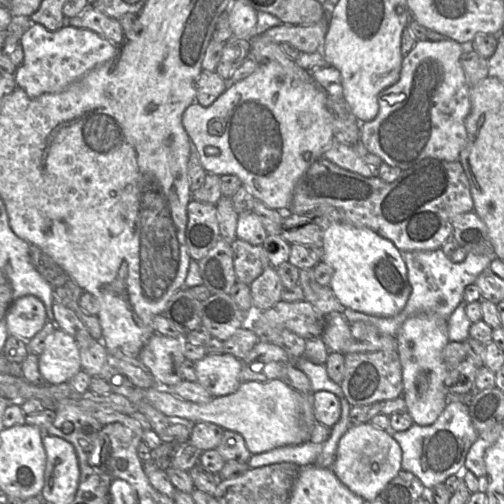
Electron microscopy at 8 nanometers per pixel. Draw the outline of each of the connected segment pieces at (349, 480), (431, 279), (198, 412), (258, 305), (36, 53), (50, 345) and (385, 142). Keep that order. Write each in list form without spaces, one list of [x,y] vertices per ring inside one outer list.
[[[371,421],[352,425],[340,438],[331,469],[354,493],[364,500],[373,500],[402,469],[400,444],[385,429]]]
[[[441,248],[431,251],[401,252],[407,266],[411,295],[404,309],[392,317],[373,316],[342,308],[346,319],[352,323],[366,321],[376,326],[381,332],[396,336],[403,322],[419,313],[433,313],[448,319],[456,307],[464,300],[464,290],[469,284],[475,283],[478,276],[489,266],[492,256],[469,252],[461,263],[453,262]]]
[[[279,378],[268,381],[241,381],[233,393],[212,397],[205,403],[184,400],[170,389],[161,387],[144,389],[144,391],[148,402],[169,417],[172,422],[208,421],[224,429],[234,430],[243,436],[252,454],[281,446],[301,444],[307,440],[299,419],[301,393]]]
[[[269,265],[250,285],[254,312],[269,309],[281,299],[283,285],[277,268]]]
[[[32,23],[21,37],[20,43],[24,49],[24,61],[16,70],[15,83],[30,98],[63,91],[95,67],[111,60],[118,50],[117,45],[97,33],[70,25],[50,31],[41,24]]]
[[[56,328],[39,356],[39,371],[48,384],[66,383],[82,369],[77,343],[70,334]]]
[[[417,40],[411,51],[403,57],[400,76],[396,83],[382,90],[378,95],[379,111],[376,117],[371,121],[366,121],[360,125],[360,141],[372,153],[379,156],[383,162],[390,166],[395,166],[401,170],[406,170],[419,161],[426,158],[453,162],[457,161],[460,153],[467,141],[466,118],[471,110],[471,87],[466,79],[464,70],[461,66],[461,56],[467,45],[463,45],[455,40]]]

